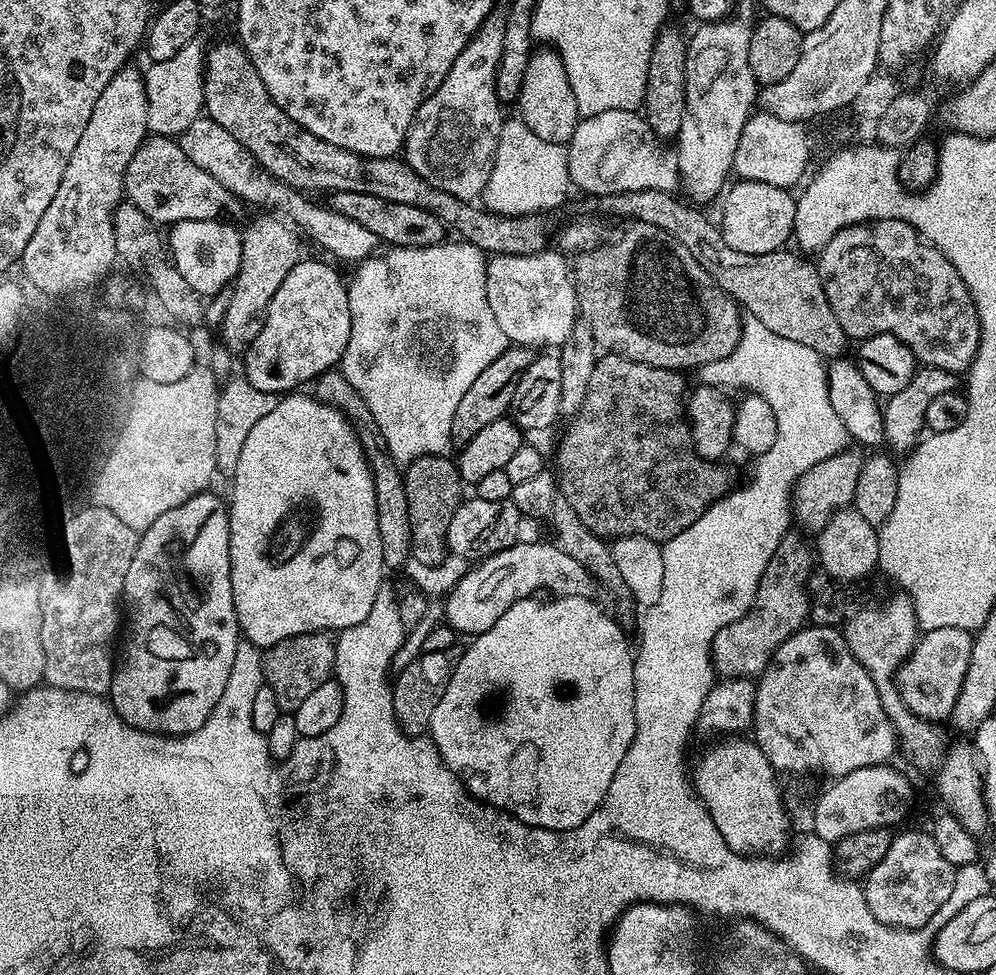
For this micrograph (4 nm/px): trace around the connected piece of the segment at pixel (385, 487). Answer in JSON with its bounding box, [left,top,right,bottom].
[314,370,412,570]

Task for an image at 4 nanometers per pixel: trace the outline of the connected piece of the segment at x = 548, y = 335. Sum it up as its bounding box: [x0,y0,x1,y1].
[487,250,574,346]

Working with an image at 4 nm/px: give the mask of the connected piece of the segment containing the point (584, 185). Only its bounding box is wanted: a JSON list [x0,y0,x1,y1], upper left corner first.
[566,110,681,198]

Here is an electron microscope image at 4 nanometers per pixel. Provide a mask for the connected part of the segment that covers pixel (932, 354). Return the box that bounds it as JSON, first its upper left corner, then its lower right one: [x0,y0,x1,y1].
[815,220,980,374]

